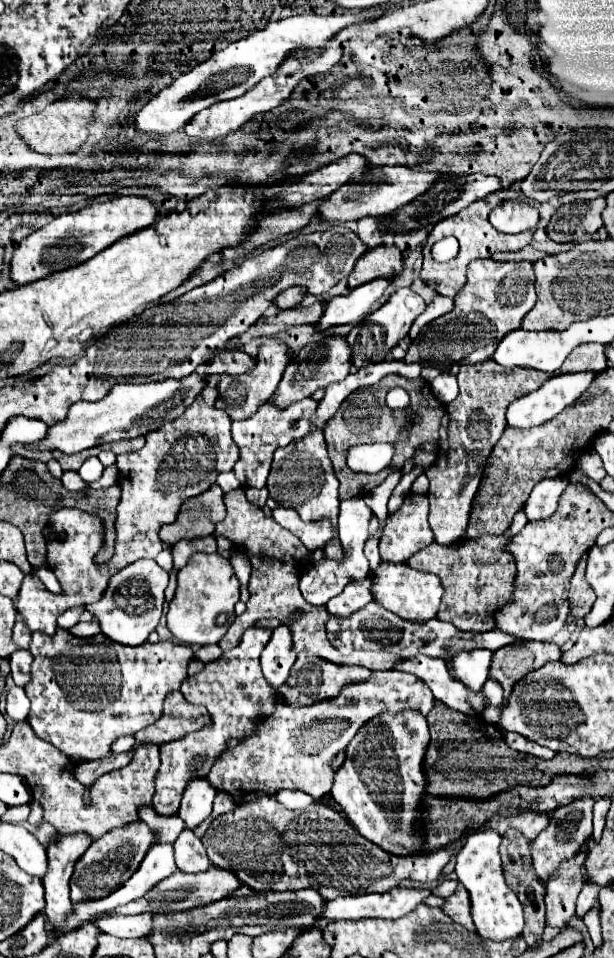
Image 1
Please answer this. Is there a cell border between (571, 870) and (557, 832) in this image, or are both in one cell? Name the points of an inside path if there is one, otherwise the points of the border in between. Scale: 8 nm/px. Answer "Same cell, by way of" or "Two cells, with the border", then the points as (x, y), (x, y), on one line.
Two cells, with the border (552, 875), (559, 871), (564, 861), (573, 859), (573, 856), (579, 855), (579, 852), (582, 852), (584, 848)

